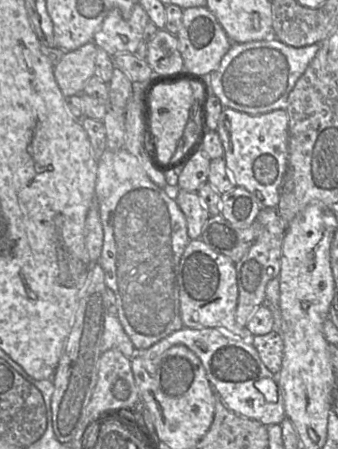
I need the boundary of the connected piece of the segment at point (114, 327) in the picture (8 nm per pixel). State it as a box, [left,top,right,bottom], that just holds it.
[101,288,137,358]

